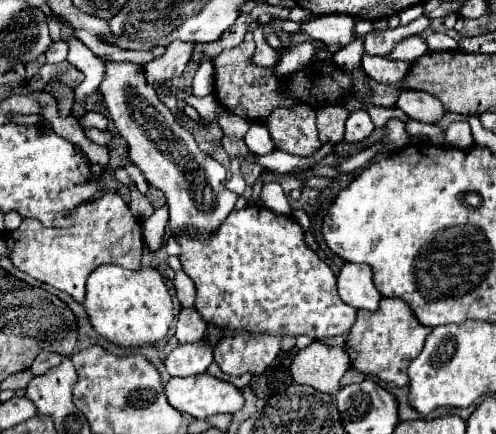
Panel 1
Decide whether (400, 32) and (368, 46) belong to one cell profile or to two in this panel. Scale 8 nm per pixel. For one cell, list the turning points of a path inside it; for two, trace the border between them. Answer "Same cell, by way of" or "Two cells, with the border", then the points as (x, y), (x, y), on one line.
Same cell, by way of (389, 39), (380, 48)

